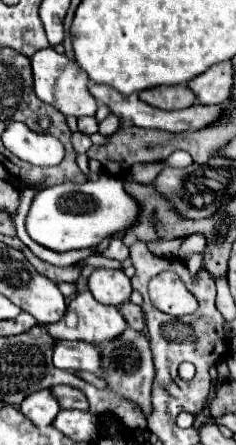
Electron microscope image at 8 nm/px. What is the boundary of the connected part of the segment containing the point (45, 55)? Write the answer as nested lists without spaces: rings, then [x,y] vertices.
[[[52,47],[36,51],[30,57],[30,61],[32,61],[32,73],[34,73],[34,91],[40,101],[54,105],[64,115],[84,117],[84,115],[96,113],[98,105],[96,105],[96,99],[88,91],[88,77],[86,77],[86,73],[78,71],[74,61],[56,53]]]

